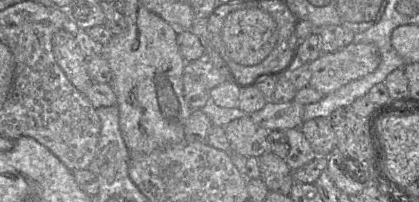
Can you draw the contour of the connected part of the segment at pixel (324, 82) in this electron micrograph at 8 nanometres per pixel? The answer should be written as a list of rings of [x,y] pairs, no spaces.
[[[350,43],[344,48],[322,53],[316,60],[309,62],[311,79],[309,86],[323,95],[329,94],[354,80],[374,72],[380,63],[380,54],[372,43]]]

